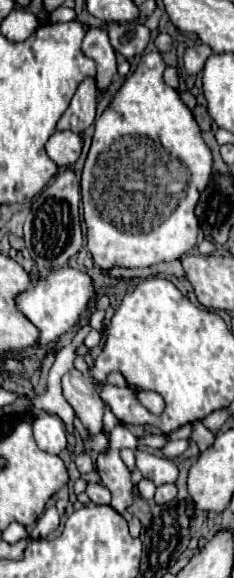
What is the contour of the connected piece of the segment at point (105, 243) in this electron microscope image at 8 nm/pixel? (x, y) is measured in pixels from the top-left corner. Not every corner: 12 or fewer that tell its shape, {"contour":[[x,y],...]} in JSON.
{"contour":[[160,52],[82,172],[102,270],[180,260],[212,152]]}

